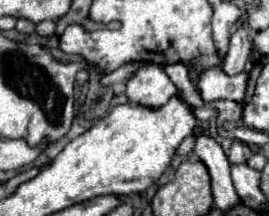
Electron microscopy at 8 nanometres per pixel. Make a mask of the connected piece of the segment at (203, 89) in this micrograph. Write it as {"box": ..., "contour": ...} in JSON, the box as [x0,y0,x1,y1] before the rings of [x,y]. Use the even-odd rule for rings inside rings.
{"box":[195,67,247,103],"contour":[[[217,67],[203,69],[197,77],[195,89],[201,95],[203,103],[227,99],[227,101],[237,101],[241,103],[245,97],[245,87],[247,87],[247,75],[237,73],[237,75],[225,75],[225,71]]]}

